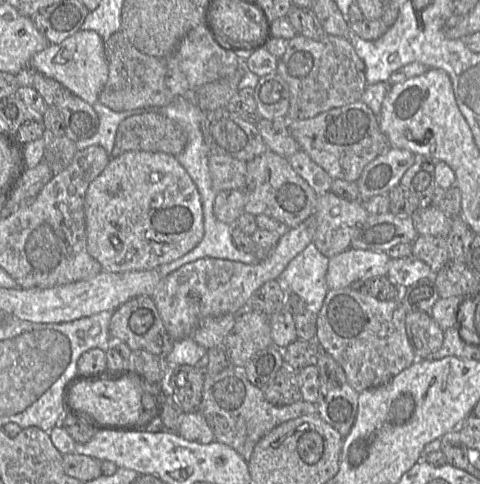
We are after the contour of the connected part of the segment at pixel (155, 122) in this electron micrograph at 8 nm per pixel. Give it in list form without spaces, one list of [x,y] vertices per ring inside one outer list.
[[[146,111],[132,115],[119,124],[110,158],[128,151],[180,154],[188,140],[185,129],[165,115]]]

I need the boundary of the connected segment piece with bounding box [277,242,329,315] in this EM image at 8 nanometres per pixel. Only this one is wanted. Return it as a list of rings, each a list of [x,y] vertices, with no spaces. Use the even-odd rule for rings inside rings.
[[[310,243],[280,274],[277,281],[284,292],[292,292],[303,299],[306,309],[319,313],[329,291],[326,283],[329,258]]]

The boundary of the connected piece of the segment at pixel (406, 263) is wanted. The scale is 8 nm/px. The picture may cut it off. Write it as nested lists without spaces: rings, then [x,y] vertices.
[[[409,256],[390,259],[386,277],[396,286],[403,285],[409,287],[421,279],[433,276],[430,267],[426,263]]]

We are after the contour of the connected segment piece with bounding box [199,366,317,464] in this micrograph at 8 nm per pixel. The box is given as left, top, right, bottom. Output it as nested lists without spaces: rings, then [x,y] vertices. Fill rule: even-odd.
[[[230,366],[217,375],[205,376],[199,412],[212,429],[215,441],[234,449],[248,464],[255,445],[264,435],[286,421],[316,414],[317,407],[315,403],[306,402],[302,399],[289,405],[274,405],[265,398],[262,389],[255,387],[249,382],[242,369]]]

